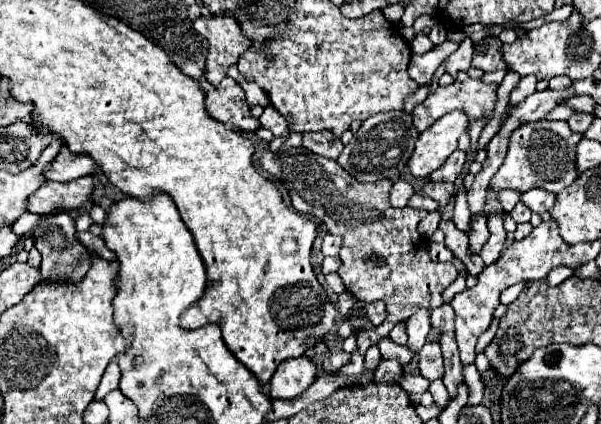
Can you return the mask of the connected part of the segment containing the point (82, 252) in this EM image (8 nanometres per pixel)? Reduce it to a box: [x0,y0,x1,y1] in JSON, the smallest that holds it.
[33,211,91,283]

